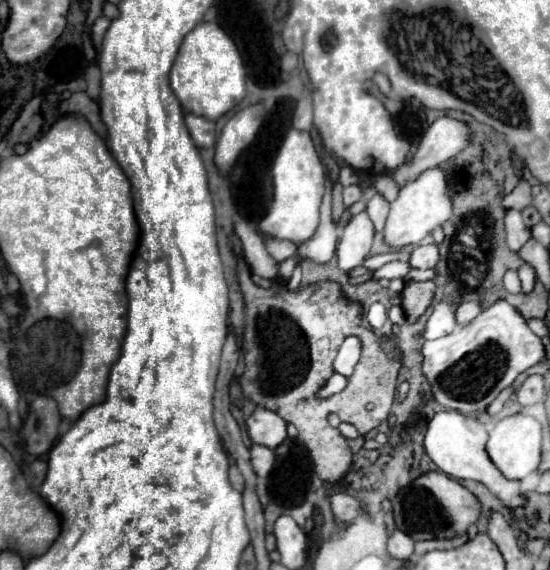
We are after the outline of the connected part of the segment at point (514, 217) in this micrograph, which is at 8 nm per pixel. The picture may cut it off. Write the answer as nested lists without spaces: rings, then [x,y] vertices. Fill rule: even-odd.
[[[505,210],[503,224],[507,232],[507,246],[517,252],[531,238],[531,230],[523,224],[519,210]]]

